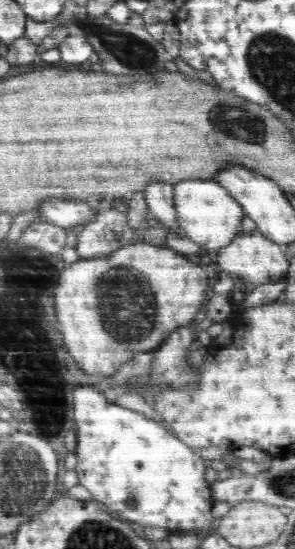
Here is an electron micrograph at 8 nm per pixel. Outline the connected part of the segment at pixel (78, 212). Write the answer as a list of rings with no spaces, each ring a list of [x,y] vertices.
[[[51,198],[39,206],[39,210],[37,210],[39,218],[37,220],[70,230],[78,224],[83,226],[97,213],[99,211],[95,212],[95,209],[89,208],[85,200]]]

